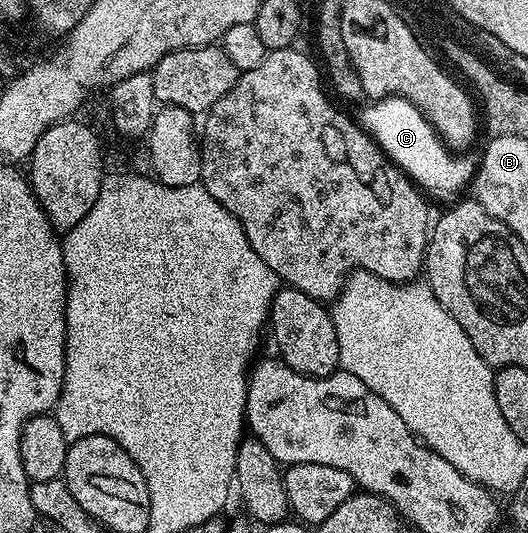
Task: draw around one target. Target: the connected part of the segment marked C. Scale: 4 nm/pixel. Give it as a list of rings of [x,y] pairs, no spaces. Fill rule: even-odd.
[[[383,98],[372,100],[357,116],[357,122],[365,132],[381,147],[381,151],[432,202],[449,205],[462,198],[463,192],[474,182],[480,167],[482,152],[470,149],[464,153],[453,152],[438,137],[437,131],[417,106],[411,105],[405,98]]]

